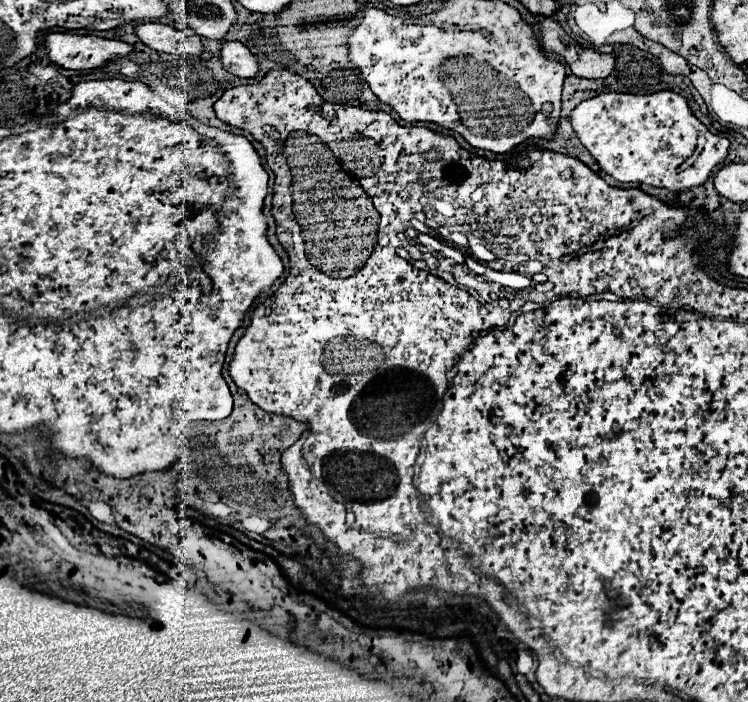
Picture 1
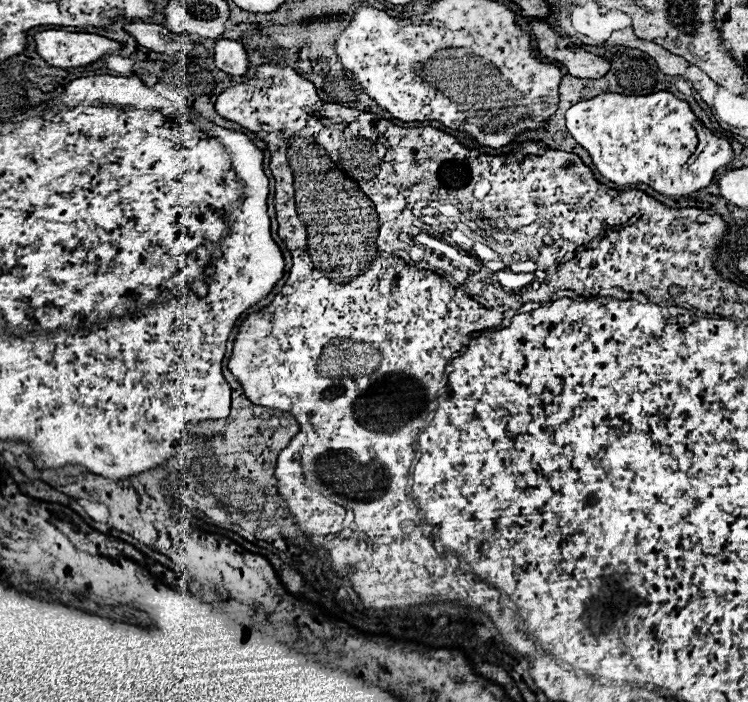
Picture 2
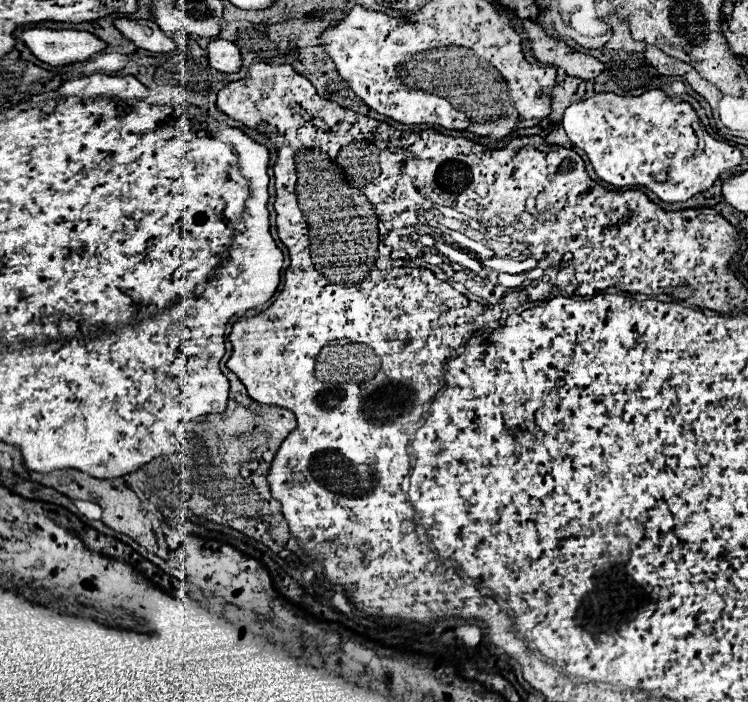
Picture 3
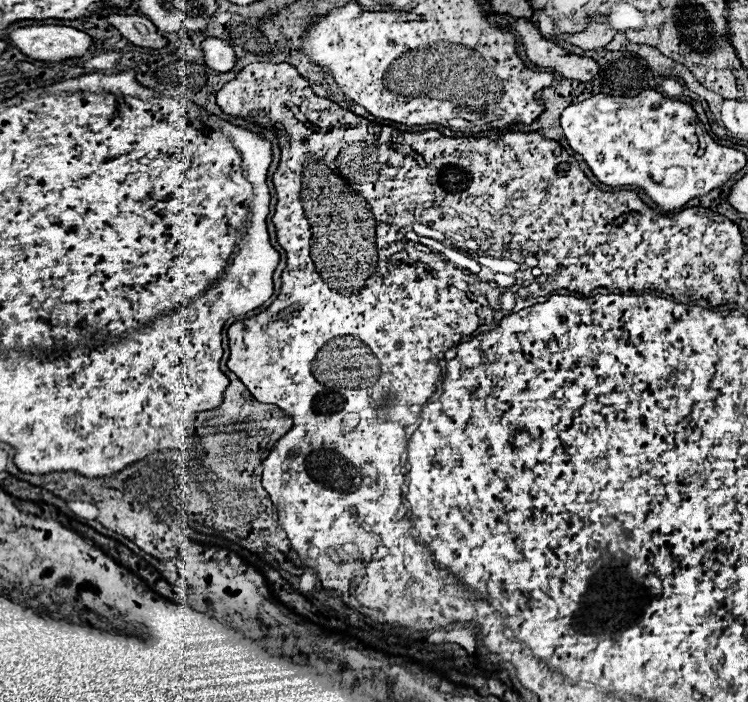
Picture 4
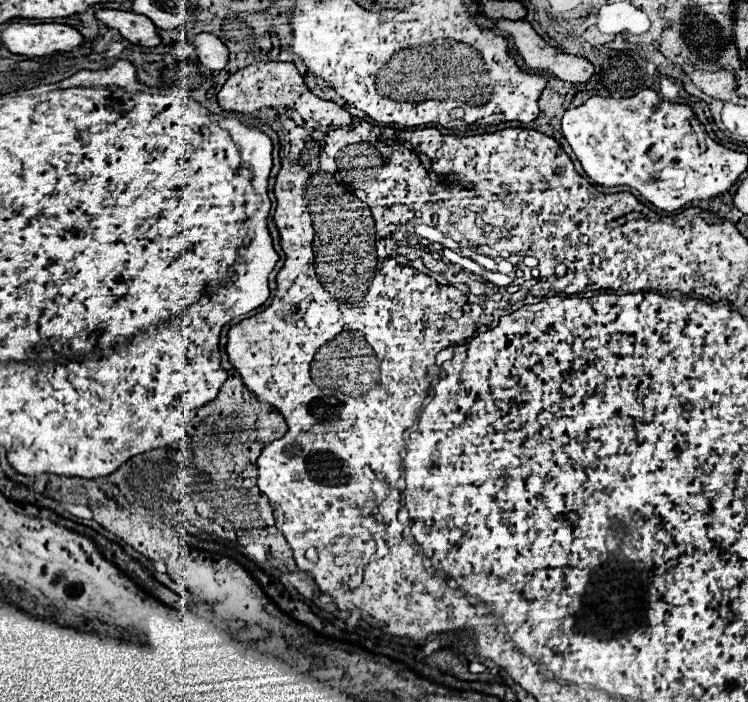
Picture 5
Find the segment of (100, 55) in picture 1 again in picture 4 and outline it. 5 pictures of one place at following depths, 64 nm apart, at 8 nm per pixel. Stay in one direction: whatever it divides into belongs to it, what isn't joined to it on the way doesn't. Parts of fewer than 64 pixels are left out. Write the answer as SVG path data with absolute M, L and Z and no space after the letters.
M54 24L14 28L8 34L8 42L26 56L50 62L84 56L94 44L88 34L70 26Z

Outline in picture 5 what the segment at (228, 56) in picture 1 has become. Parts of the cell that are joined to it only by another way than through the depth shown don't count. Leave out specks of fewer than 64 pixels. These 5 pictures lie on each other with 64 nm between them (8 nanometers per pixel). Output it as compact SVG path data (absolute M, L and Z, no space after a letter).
M196 34L194 42L198 60L210 70L222 70L228 62L228 48L214 34Z

